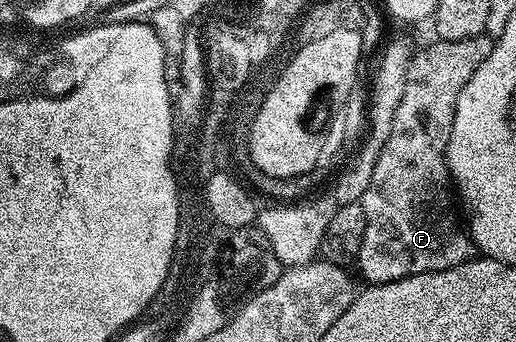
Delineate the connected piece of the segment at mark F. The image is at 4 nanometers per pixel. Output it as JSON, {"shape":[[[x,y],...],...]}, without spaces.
{"shape":[[[487,34],[459,41],[442,39],[433,41],[430,47],[423,48],[418,55],[416,52],[410,58],[403,101],[399,101],[387,145],[383,145],[379,161],[375,161],[371,185],[367,185],[367,193],[363,193],[360,202],[367,217],[367,229],[363,233],[363,249],[359,249],[355,267],[356,270],[361,270],[366,284],[390,283],[423,273],[451,269],[474,258],[475,248],[468,230],[464,226],[457,227],[449,212],[449,195],[445,192],[445,186],[448,188],[451,180],[445,150],[451,137],[451,125],[455,121],[455,105],[459,101],[459,93],[463,93],[463,85],[471,81],[475,69],[479,69],[479,65],[487,61],[494,42],[494,36]]]}

